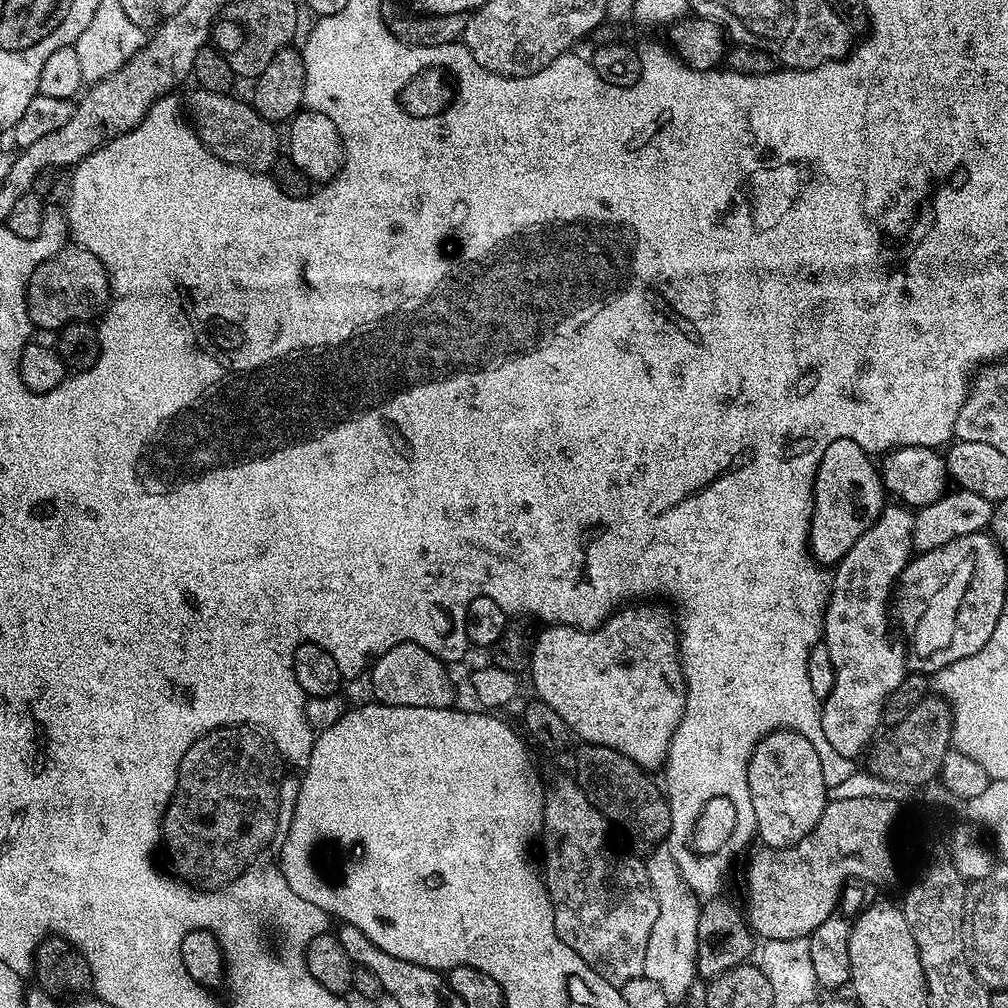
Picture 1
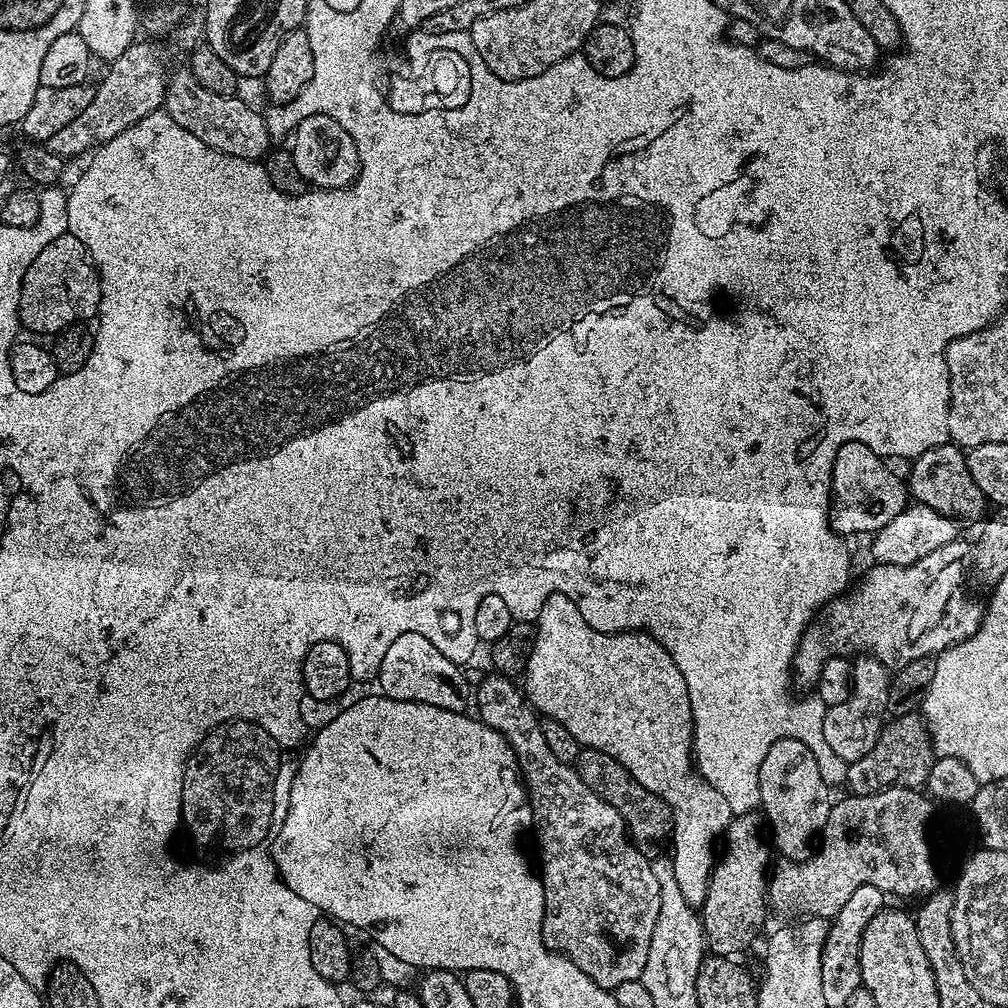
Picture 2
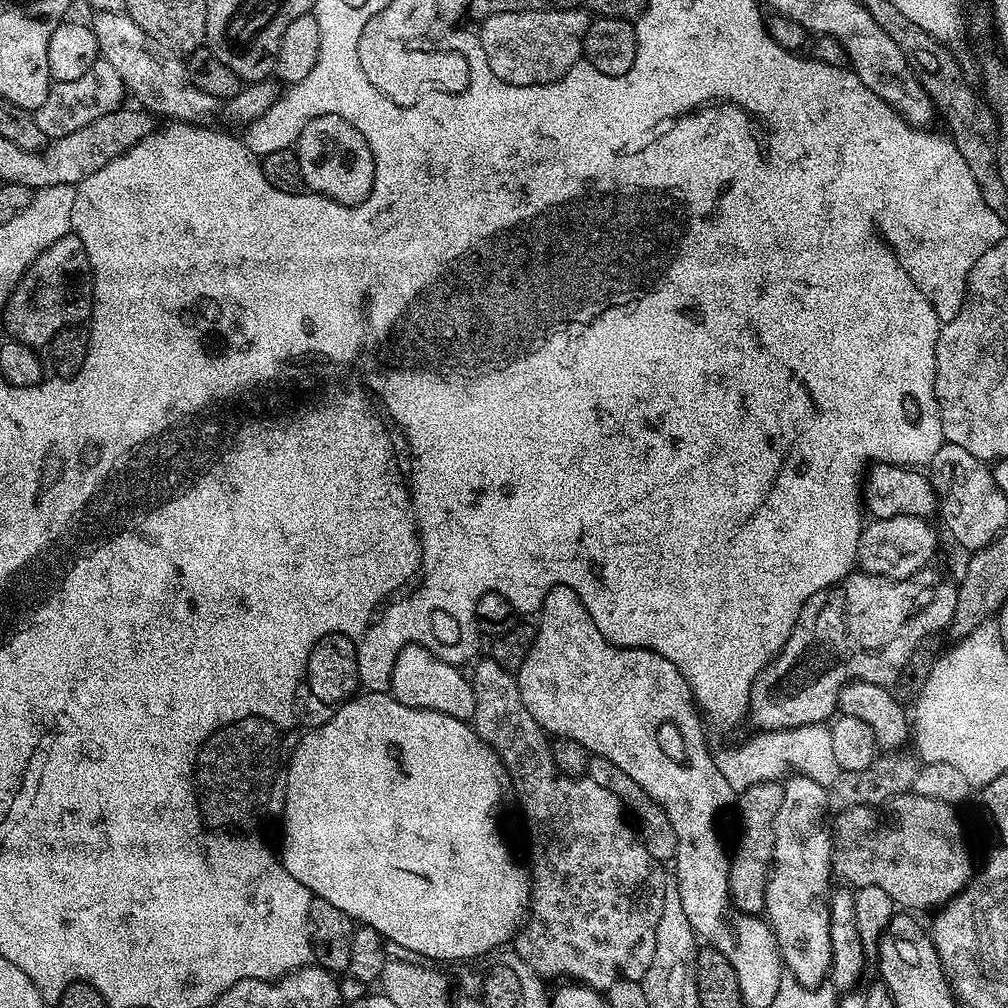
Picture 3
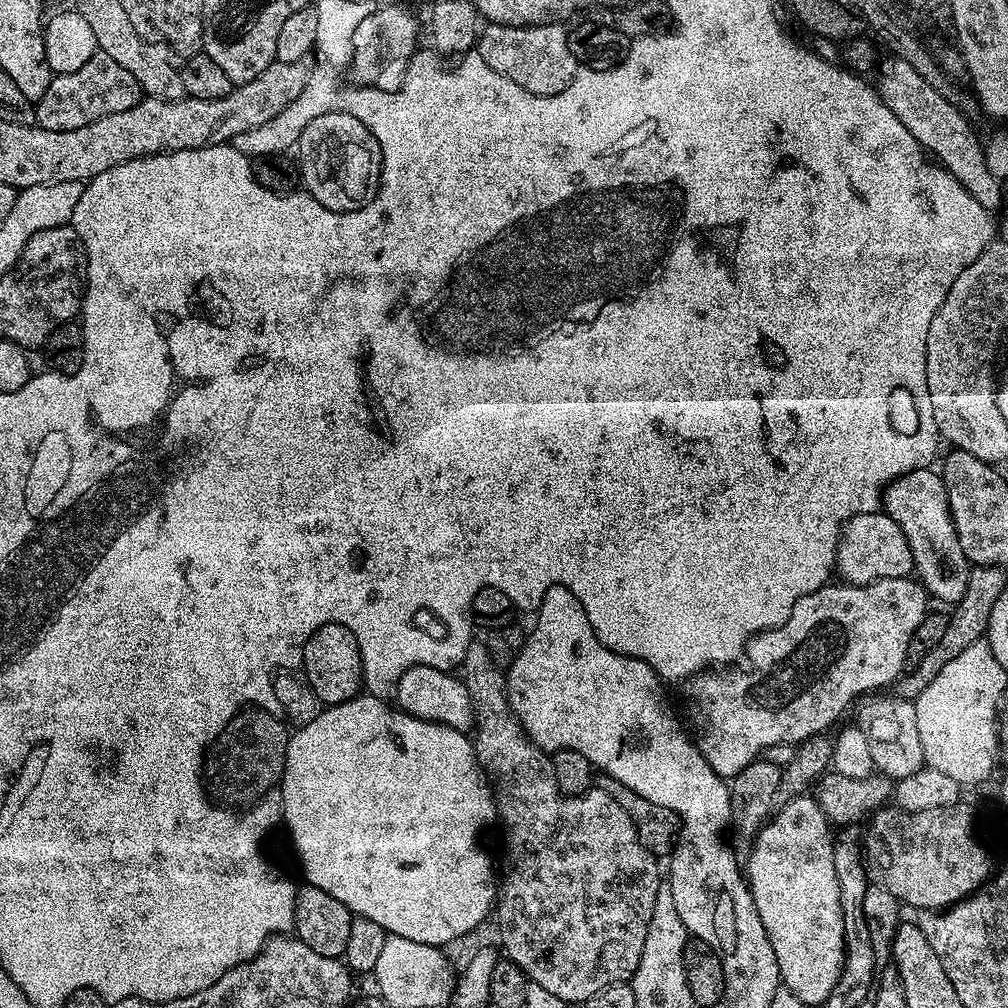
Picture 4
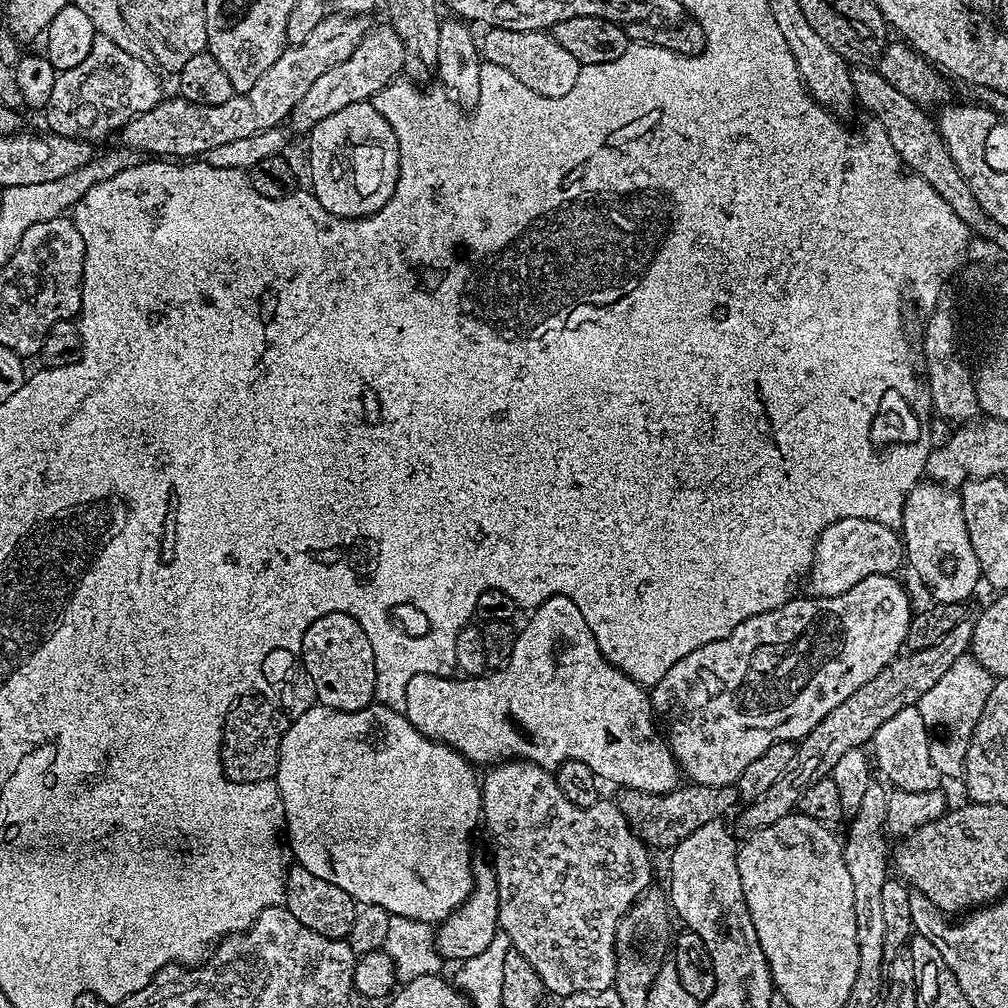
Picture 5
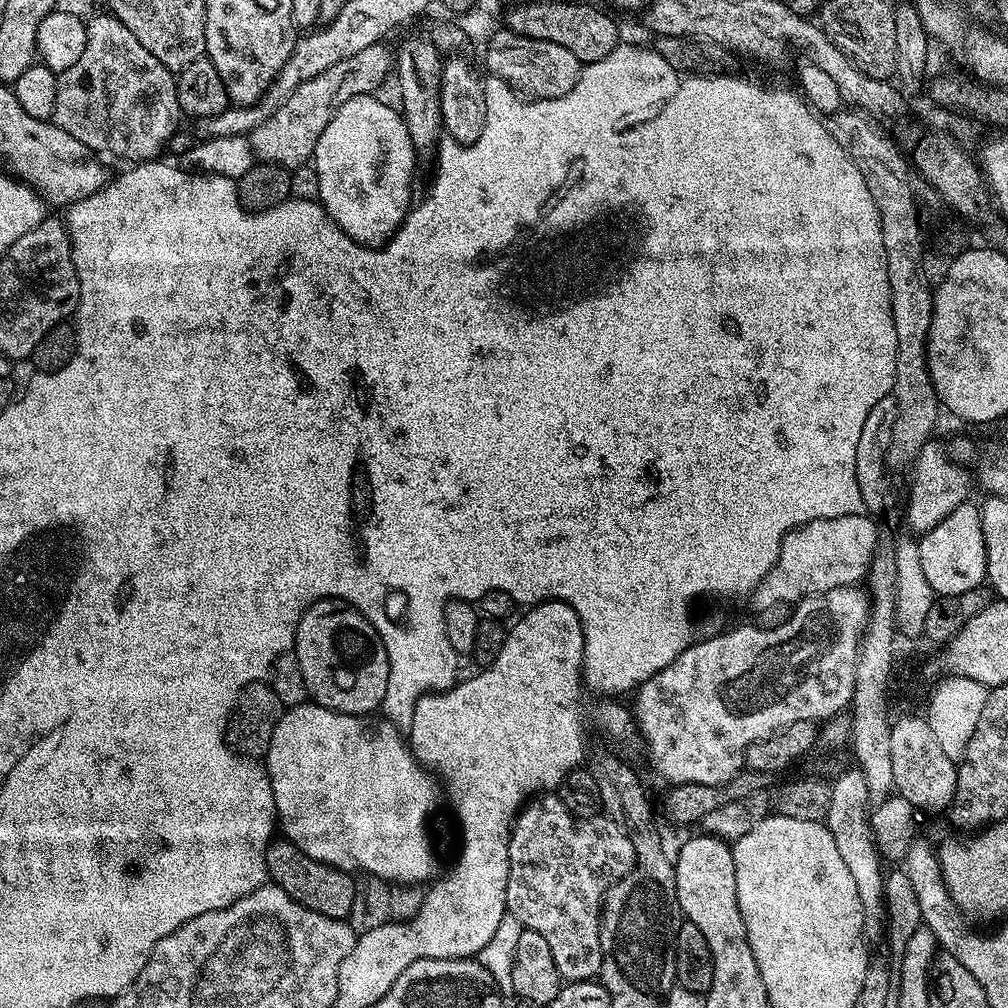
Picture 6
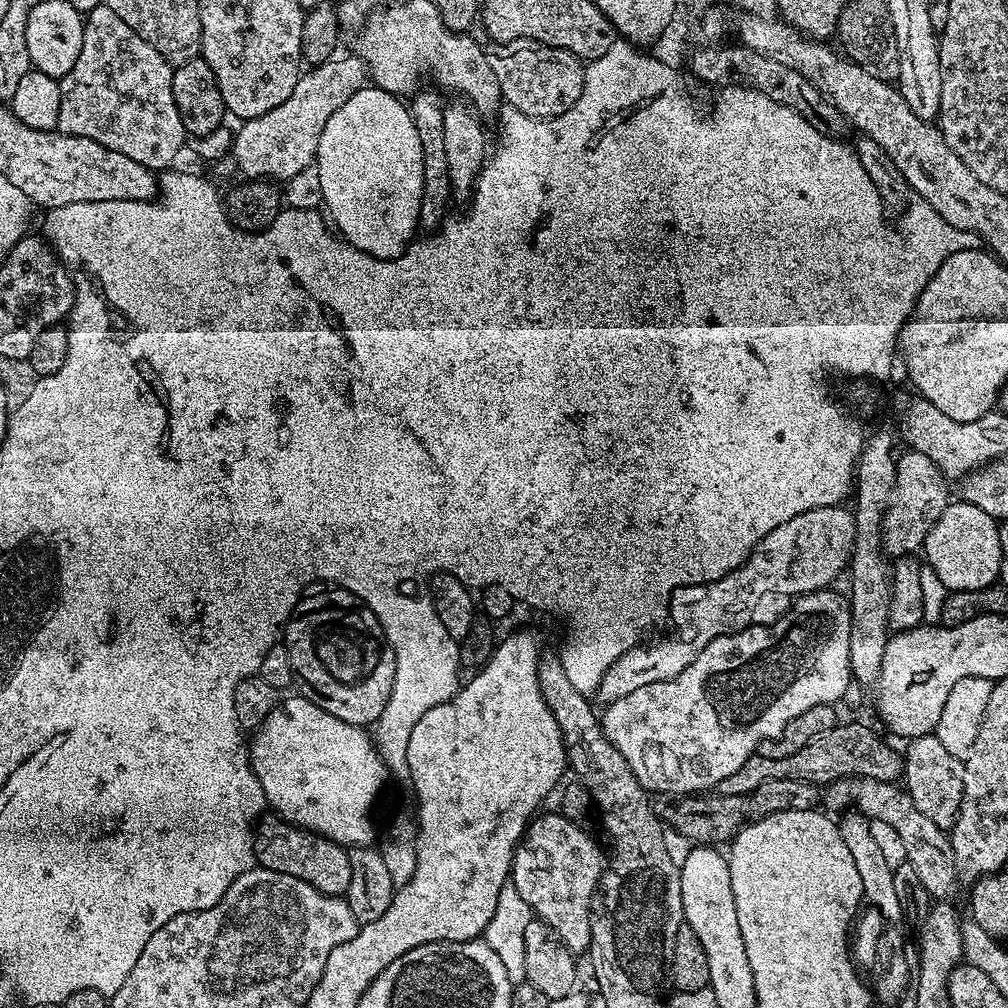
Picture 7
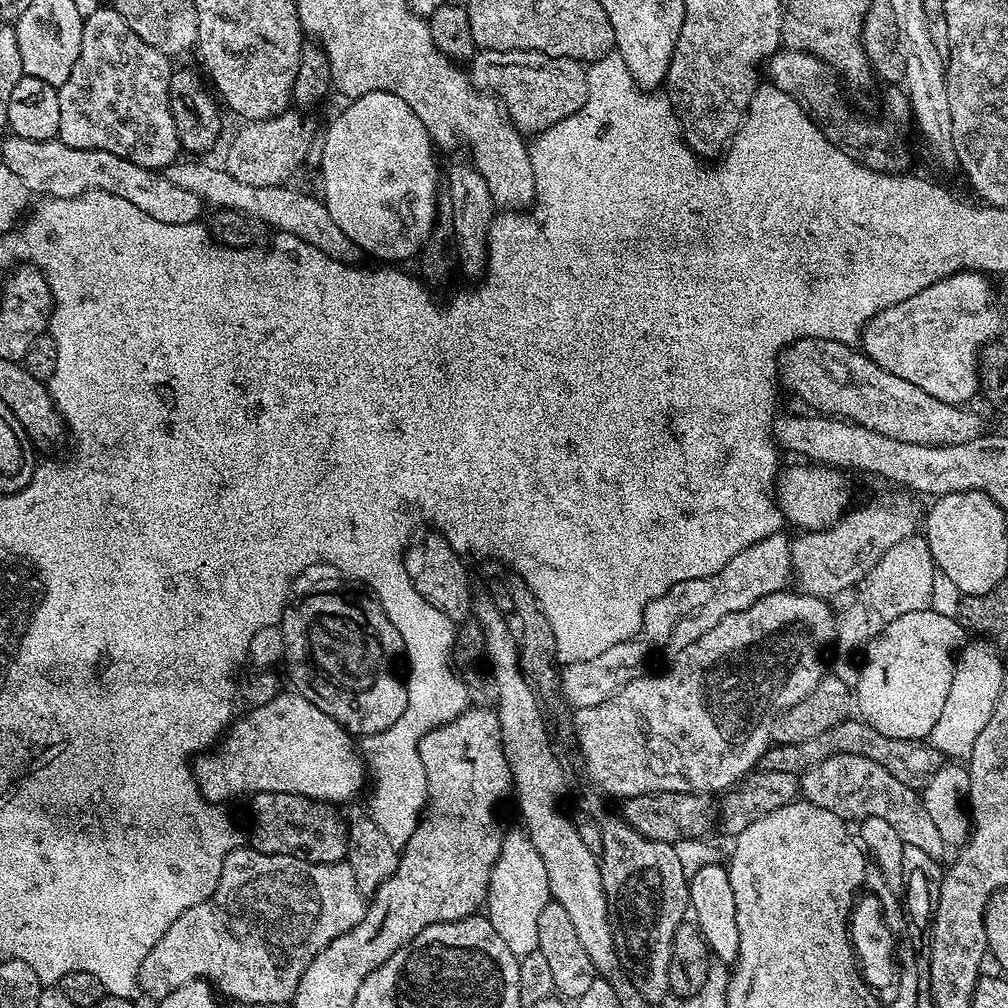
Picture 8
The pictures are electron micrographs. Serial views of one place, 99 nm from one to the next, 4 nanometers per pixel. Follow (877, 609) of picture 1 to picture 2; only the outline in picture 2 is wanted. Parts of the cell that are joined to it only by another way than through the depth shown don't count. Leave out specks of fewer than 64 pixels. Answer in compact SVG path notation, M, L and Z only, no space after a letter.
M871 654L857 655L855 660L850 668L850 691L847 698L831 705L825 711L822 722L822 734L826 734L830 750L834 750L838 758L849 762L866 758L866 754L874 750L882 727L880 715L883 717L886 712L890 683L889 669L885 668L880 660L875 660Z

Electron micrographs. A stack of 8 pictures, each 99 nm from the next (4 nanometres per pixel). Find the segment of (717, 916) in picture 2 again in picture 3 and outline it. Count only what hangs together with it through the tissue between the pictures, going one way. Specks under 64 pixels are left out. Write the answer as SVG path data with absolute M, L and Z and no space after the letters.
M779 781L756 783L737 795L734 832L730 840L728 893L731 905L743 915L759 915L765 906L765 886L772 863L773 824L781 810L784 788Z

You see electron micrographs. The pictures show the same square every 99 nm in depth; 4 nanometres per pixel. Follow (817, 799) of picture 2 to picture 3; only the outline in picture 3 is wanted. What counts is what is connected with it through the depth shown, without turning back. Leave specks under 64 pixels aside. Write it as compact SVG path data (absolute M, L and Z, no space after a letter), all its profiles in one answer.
M792 774L787 777L783 781L783 788L784 788L784 797L782 798L782 806L781 810L779 810L777 814L777 820L773 824L773 834L774 834L774 842L773 842L773 852L772 852L772 863L770 867L770 871L768 873L768 880L765 886L765 906L763 915L766 917L766 923L769 928L772 929L773 936L776 937L776 948L780 952L780 959L782 961L783 967L786 969L787 975L791 976L793 979L797 980L802 986L806 988L813 988L815 989L817 985L825 983L826 977L829 975L830 967L832 965L832 951L830 950L830 887L828 888L828 879L833 879L834 873L832 870L832 837L826 831L826 824L824 828L823 820L824 820L824 811L828 808L828 795L830 795L829 789L823 788L822 786L818 786L818 782L814 782L810 778L806 778L805 776L799 774Z

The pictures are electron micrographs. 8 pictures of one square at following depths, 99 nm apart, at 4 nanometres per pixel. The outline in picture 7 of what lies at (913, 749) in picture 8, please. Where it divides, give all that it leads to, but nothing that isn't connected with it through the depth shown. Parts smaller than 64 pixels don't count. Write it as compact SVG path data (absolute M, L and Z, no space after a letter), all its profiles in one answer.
M860 722L837 723L823 734L803 741L794 754L769 756L755 752L728 778L716 784L715 793L720 796L747 797L767 780L790 778L792 781L806 781L817 786L826 786L845 776L862 775L888 783L897 781L903 775L903 757L892 747L882 742L877 734Z

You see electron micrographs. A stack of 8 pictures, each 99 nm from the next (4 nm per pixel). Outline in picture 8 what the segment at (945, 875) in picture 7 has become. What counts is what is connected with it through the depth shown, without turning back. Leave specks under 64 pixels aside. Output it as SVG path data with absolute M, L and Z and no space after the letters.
M838 753L836 756L826 757L823 762L805 771L799 777L799 782L803 799L809 804L822 806L822 810L830 810L830 814L838 814L838 818L846 822L853 822L852 820L861 822L873 817L884 818L897 831L898 838L904 845L918 846L918 850L926 850L926 854L937 858L943 857L942 854L945 855L946 849L942 837L938 834L930 814L926 814L926 806L921 793L917 789L898 782L894 775L880 766L878 762L856 753Z

